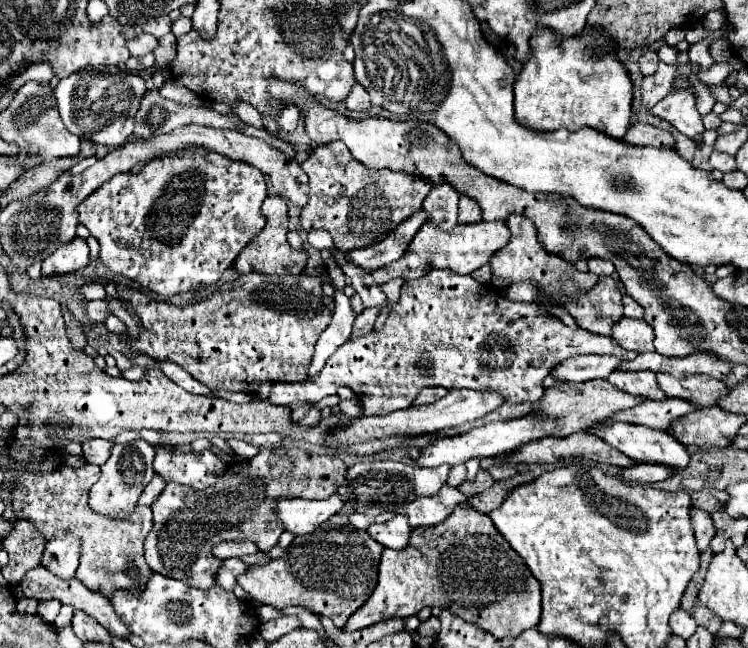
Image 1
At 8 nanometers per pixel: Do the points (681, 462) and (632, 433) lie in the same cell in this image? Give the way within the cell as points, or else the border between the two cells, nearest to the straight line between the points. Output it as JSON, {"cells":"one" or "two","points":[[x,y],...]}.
{"cells":"one","points":[[656,454]]}

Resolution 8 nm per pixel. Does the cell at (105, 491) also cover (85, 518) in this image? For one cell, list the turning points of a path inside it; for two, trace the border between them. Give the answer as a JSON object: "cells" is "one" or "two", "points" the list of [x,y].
{"cells":"two","points":[[100,468],[99,480],[89,491],[88,506],[99,515],[107,516],[107,519],[119,521],[130,519],[130,516],[138,506]]}

